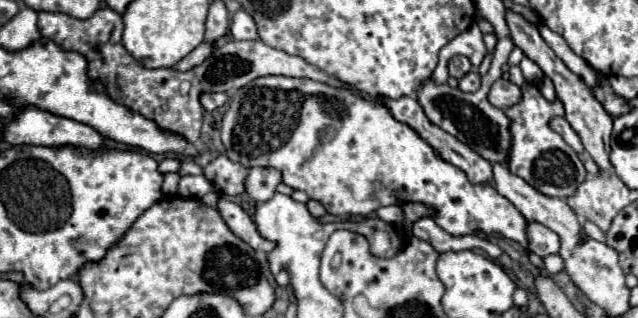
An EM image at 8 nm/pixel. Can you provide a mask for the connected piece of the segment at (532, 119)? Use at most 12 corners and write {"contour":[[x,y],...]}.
{"contour":[[525,84],[507,110],[509,170],[567,198],[585,180],[577,152],[549,128],[563,104]]}

